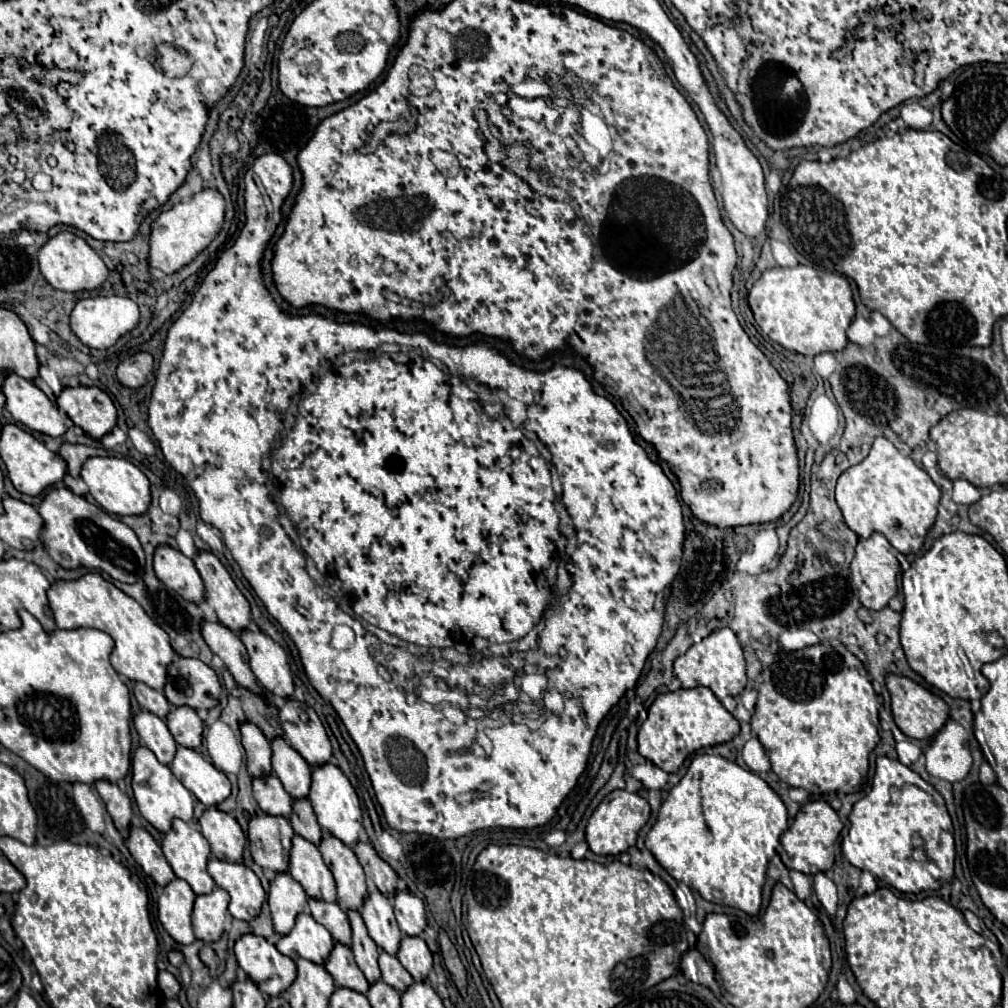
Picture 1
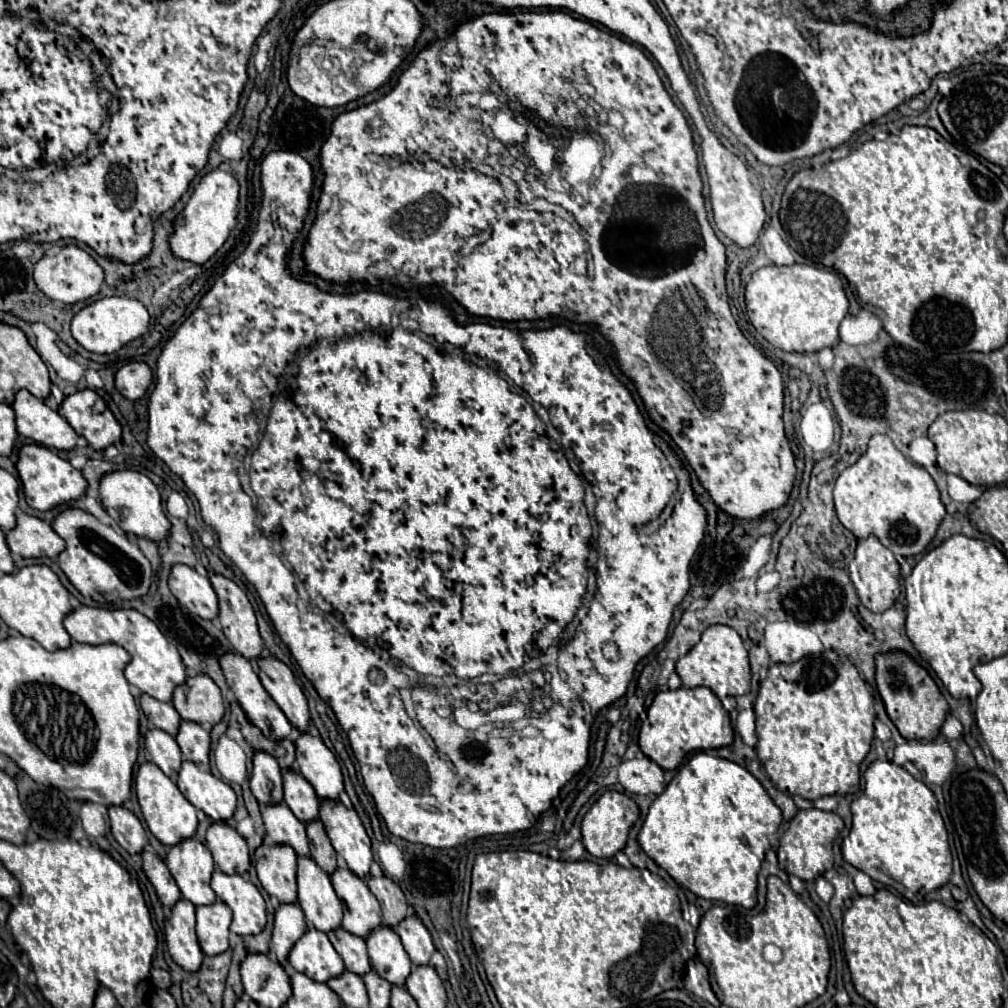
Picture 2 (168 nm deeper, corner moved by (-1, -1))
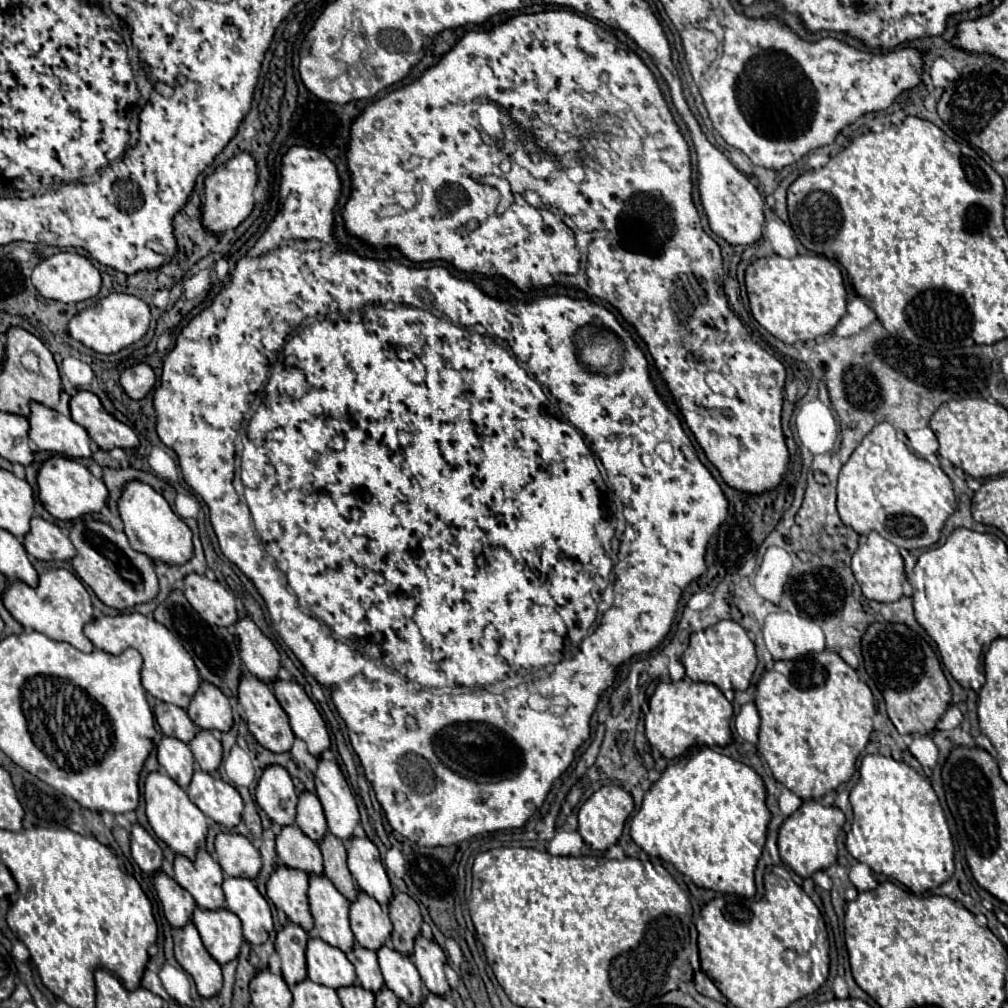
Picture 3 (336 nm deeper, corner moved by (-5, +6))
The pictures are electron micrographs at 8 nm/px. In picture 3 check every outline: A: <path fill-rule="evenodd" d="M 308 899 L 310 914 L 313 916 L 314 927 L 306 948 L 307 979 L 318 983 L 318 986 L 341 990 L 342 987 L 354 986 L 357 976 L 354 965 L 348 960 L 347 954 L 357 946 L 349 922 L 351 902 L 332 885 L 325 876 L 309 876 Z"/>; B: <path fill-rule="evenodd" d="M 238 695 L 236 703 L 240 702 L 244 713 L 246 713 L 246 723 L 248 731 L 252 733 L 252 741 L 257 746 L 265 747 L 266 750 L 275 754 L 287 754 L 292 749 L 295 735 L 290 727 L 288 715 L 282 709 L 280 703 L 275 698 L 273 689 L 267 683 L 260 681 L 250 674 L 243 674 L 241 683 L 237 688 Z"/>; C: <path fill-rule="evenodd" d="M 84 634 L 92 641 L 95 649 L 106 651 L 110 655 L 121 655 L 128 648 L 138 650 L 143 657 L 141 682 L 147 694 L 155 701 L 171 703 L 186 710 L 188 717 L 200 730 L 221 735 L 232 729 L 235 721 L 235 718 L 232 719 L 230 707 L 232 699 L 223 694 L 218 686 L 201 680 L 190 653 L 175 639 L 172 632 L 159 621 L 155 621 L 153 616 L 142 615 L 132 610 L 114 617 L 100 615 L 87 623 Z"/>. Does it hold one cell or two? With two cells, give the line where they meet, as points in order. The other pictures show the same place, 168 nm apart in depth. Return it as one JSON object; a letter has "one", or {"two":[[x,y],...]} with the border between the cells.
{"A":{"two":[[314,936],[316,935],[346,954]]},"B":"one","C":{"two":[[202,681],[189,701],[186,710]]}}

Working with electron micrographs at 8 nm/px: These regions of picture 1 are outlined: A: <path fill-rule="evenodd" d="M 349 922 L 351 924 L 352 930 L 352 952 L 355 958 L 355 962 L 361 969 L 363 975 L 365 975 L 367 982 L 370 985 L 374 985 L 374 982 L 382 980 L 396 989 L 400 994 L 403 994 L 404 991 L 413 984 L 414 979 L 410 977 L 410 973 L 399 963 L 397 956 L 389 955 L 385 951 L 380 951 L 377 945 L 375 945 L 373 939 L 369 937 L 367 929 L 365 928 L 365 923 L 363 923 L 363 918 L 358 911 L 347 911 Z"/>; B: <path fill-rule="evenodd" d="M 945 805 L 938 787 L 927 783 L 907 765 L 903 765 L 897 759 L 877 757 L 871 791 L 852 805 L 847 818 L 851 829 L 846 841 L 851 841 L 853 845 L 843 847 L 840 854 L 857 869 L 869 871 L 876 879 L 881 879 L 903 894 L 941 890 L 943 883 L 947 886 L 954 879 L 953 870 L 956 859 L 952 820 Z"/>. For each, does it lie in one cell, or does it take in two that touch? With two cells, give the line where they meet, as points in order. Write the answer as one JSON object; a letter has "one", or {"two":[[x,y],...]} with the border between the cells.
{"A":{"two":[[380,951],[377,961],[382,979]]},"B":"one"}

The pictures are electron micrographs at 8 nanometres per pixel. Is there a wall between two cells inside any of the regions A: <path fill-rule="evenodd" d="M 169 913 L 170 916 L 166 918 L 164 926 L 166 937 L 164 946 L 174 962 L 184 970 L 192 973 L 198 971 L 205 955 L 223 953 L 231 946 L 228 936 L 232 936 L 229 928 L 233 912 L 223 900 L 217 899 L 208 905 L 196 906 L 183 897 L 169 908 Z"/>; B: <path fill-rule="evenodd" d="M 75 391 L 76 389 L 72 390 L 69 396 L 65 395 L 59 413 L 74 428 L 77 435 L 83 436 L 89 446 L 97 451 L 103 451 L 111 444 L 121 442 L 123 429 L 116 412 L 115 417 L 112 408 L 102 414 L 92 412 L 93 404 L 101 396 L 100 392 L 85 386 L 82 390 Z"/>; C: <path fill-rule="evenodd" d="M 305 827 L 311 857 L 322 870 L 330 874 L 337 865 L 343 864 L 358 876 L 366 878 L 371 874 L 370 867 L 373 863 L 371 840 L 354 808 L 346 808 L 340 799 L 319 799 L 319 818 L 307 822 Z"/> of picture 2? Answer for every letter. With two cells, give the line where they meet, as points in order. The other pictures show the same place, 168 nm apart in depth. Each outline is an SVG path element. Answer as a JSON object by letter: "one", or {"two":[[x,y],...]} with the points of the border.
{"A":{"two":[[197,906],[194,910],[194,928],[199,947],[205,954]]},"B":"one","C":{"two":[[319,818],[323,825],[323,830],[341,863]]}}

